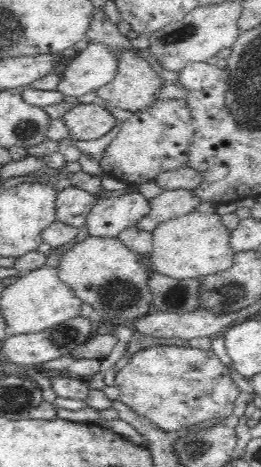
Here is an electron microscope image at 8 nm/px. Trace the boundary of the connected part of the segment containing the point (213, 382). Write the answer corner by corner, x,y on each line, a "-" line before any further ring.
178,342
139,350
126,366
116,372
114,384
123,404
165,433
231,416
235,399
240,394
230,371
212,349
198,349
190,343

